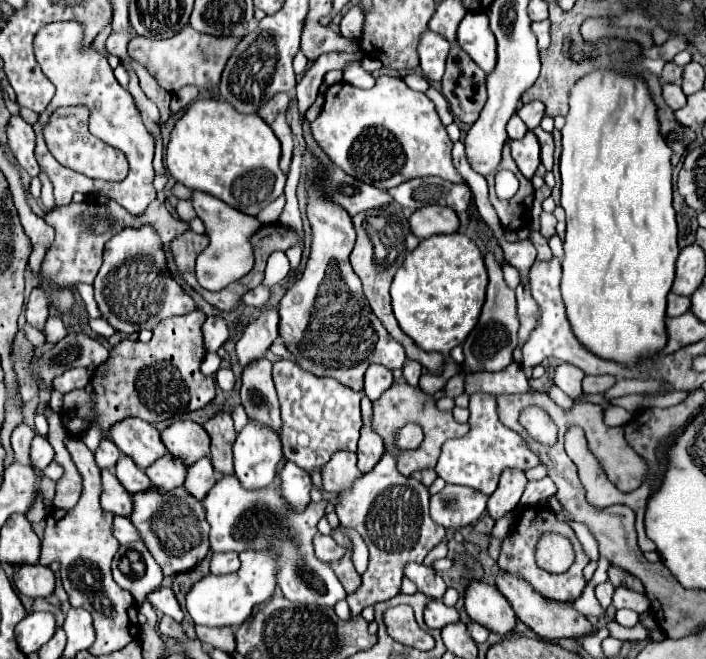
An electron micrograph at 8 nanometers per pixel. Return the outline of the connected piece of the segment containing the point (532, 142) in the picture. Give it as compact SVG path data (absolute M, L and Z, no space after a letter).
M527 131L527 135L519 141L507 141L509 147L511 147L511 155L519 167L519 171L531 179L539 167L539 141L535 137L533 131Z

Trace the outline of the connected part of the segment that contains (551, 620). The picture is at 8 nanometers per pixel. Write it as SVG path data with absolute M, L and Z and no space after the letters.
M501 573L497 575L497 589L507 597L507 601L511 603L517 619L521 619L527 627L531 627L539 639L543 641L557 641L557 639L581 639L589 633L593 633L593 625L581 615L577 613L571 605L567 603L549 603L547 599L539 597L537 593L533 593L533 589L529 589L529 585L525 585L525 581L521 581L521 577L513 577L511 573Z

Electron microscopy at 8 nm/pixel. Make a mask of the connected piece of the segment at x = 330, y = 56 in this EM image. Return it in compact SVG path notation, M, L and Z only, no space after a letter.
M363 52L354 53L327 53L321 55L303 75L303 79L297 83L297 105L299 105L299 115L301 121L305 121L305 111L315 103L319 85L323 83L323 77L327 71L337 69L337 67L345 67L351 61L359 61L363 59Z

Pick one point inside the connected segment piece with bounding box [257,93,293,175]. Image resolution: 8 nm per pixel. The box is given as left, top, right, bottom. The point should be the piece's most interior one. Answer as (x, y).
(273, 111)

